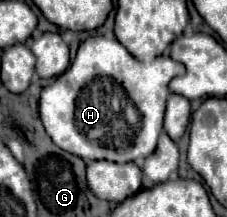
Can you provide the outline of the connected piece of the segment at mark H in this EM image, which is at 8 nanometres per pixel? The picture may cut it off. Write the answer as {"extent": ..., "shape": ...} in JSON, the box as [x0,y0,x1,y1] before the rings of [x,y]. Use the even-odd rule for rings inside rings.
{"extent":[39,36,185,162],"shape":[[[91,36],[91,38],[87,38],[79,46],[77,56],[75,56],[73,64],[69,66],[69,70],[63,72],[53,84],[49,84],[41,92],[41,98],[39,98],[39,116],[41,116],[43,128],[51,136],[51,140],[57,146],[61,146],[61,150],[65,150],[69,154],[77,154],[83,160],[133,162],[137,158],[145,158],[145,156],[149,156],[155,150],[157,136],[159,136],[159,132],[163,128],[165,100],[169,96],[167,84],[171,82],[171,78],[181,76],[181,74],[185,74],[185,66],[181,66],[181,62],[171,60],[169,56],[159,56],[153,62],[143,64],[143,62],[135,60],[127,52],[127,48],[121,42],[117,42],[115,38],[107,40],[105,36]],[[127,96],[129,96],[129,100],[133,102],[133,106],[135,106],[135,110],[139,114],[137,128],[129,128],[129,122],[125,120],[125,108],[127,108],[127,104],[131,104],[127,100]]]}

